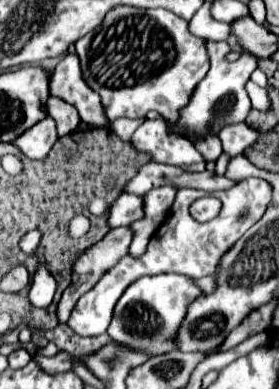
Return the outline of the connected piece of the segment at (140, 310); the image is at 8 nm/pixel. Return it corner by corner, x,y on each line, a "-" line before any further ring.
156,274
156,276
142,276
136,282
132,282
124,294
120,296
112,322
108,326
108,334
112,340
132,346
132,348
144,348
152,356
160,352
174,350
174,334
176,326
180,326
180,318
184,318
184,310
192,298
196,298
200,290
192,284
188,276
180,274

